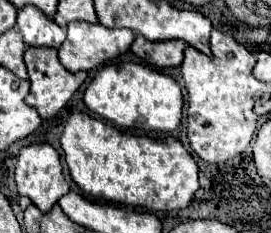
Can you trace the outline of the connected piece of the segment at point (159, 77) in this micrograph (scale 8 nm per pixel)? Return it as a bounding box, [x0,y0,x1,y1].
[84,61,184,133]

